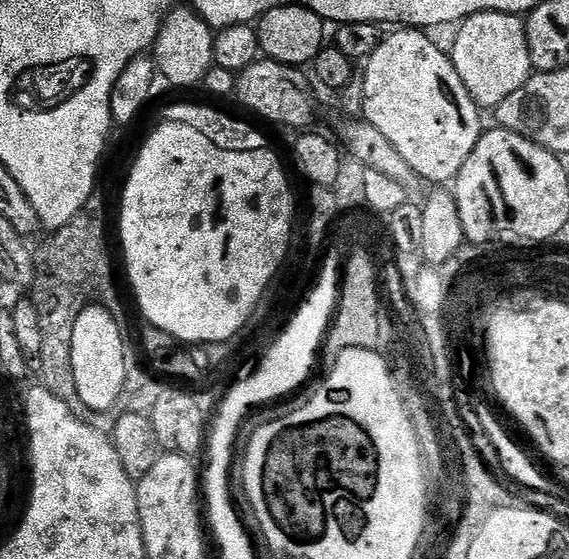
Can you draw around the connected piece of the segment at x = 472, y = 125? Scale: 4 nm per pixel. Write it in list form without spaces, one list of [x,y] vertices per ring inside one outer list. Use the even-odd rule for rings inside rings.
[[[399,27],[391,36],[383,35],[376,50],[364,60],[361,69],[364,78],[364,110],[362,116],[365,123],[376,126],[396,150],[400,150],[404,162],[416,170],[423,181],[431,180],[434,186],[446,186],[461,172],[469,156],[476,150],[476,144],[484,133],[482,126],[483,113],[477,102],[468,94],[464,82],[460,82],[460,74],[456,74],[456,66],[445,51],[441,52],[425,31],[417,28]]]

